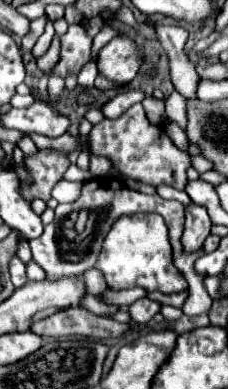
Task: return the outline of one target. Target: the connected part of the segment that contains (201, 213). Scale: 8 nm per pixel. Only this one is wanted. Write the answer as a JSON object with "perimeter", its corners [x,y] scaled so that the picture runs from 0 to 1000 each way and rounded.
{"perimeter":[[[855,522],[820,527],[820,573],[803,594],[803,635],[820,645],[864,645],[890,635],[890,620],[925,599],[925,563],[908,553],[908,537]]]}

